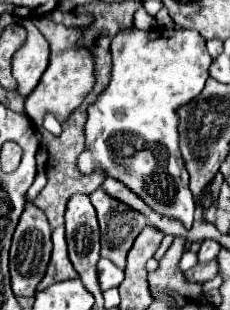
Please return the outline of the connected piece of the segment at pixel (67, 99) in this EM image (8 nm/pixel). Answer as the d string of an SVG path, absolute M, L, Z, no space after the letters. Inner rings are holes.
M36 17L34 25L40 29L40 33L48 39L52 53L50 53L50 65L44 71L44 77L40 79L40 85L36 87L36 93L32 97L26 97L26 113L36 125L42 125L44 113L54 113L56 119L62 123L68 113L72 113L88 95L88 91L94 85L94 65L92 65L92 55L88 49L78 47L78 37L80 29L76 27L64 27L60 23L50 21L48 17Z

